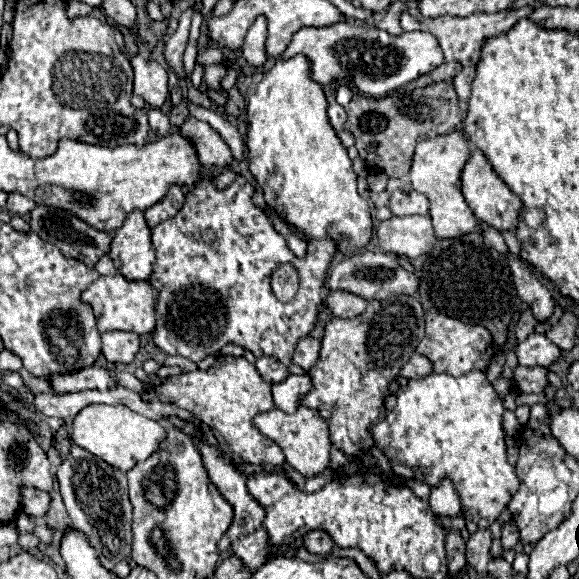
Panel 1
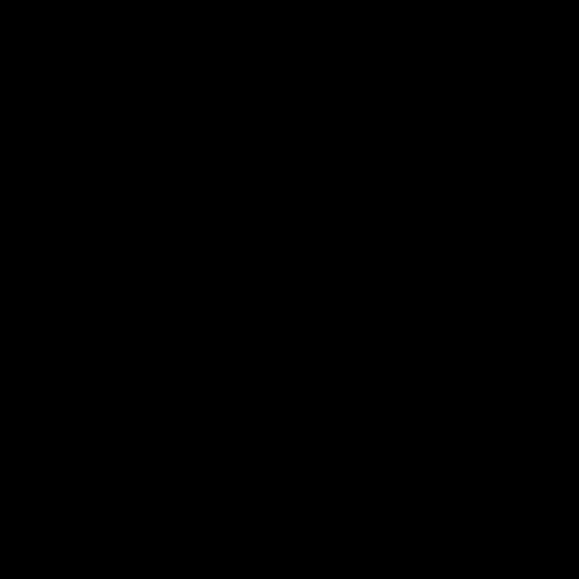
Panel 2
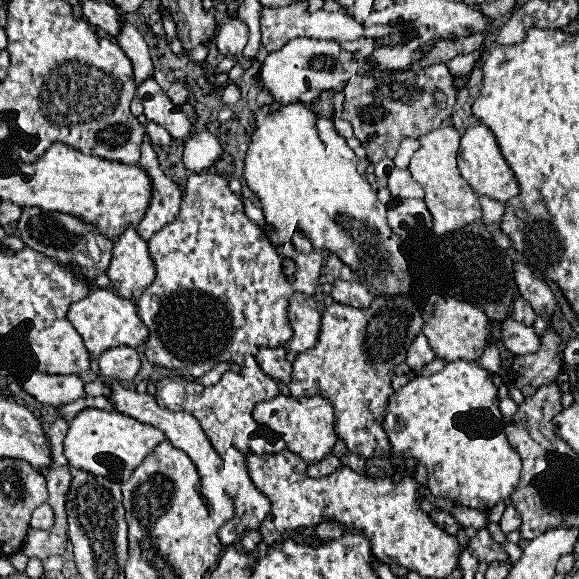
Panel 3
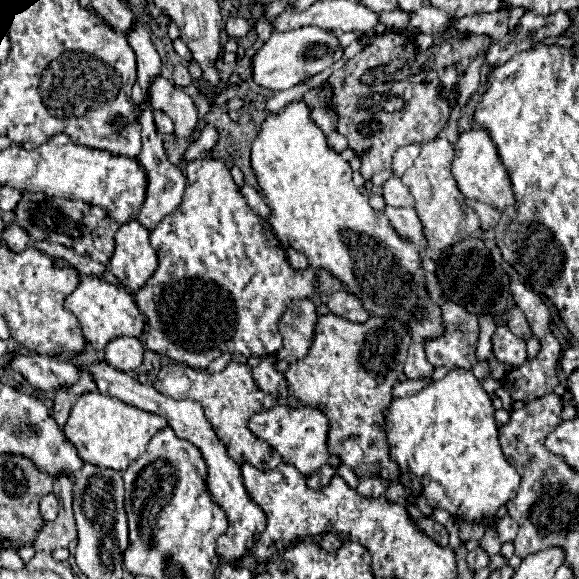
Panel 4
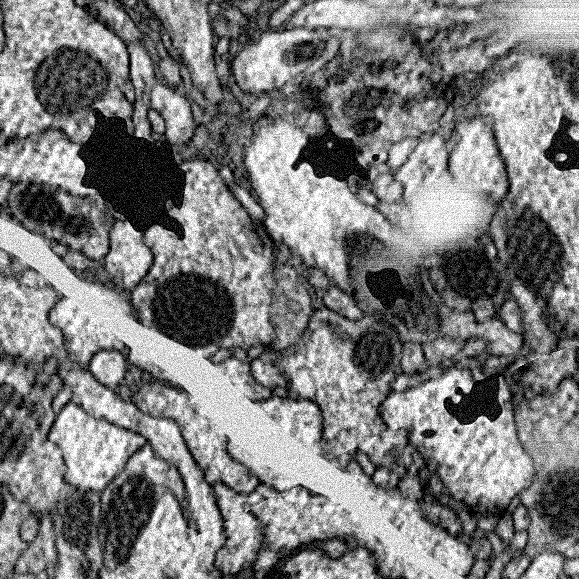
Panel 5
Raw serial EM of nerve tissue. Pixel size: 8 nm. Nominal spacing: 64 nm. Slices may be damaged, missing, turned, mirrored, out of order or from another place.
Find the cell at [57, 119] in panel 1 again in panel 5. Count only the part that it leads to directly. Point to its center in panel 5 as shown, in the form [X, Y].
[62, 70]

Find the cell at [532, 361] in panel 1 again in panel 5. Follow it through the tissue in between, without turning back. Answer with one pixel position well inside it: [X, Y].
[306, 199]

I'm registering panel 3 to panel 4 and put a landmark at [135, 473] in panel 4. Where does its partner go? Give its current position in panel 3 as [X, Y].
[132, 485]

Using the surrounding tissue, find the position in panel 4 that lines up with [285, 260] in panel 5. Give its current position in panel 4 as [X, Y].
[291, 263]

